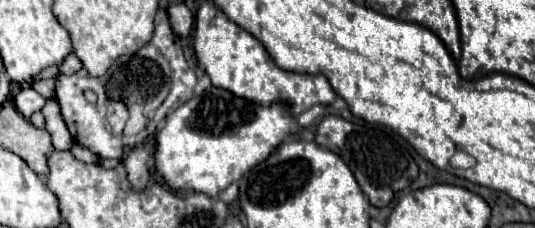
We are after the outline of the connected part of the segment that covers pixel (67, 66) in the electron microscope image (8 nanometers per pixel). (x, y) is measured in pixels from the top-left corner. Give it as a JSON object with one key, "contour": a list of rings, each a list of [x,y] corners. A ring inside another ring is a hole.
{"contour":[[[70,54],[70,56],[60,64],[60,74],[74,74],[74,72],[78,72],[80,68],[82,68],[82,64],[80,64],[78,56],[76,56],[76,54]]]}

